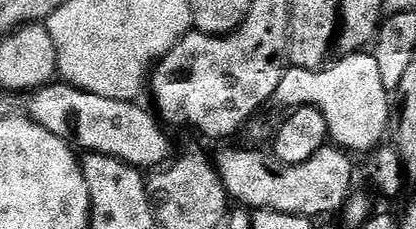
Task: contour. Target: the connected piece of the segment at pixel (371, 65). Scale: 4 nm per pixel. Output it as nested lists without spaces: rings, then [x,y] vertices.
[[[364,50],[339,56],[336,61],[336,64],[328,63],[319,71],[288,67],[281,78],[281,86],[277,86],[275,91],[275,100],[286,110],[321,110],[321,114],[325,114],[328,137],[338,147],[351,154],[374,153],[384,143],[387,119],[391,116],[391,108],[387,105],[389,94],[381,83],[377,58],[370,51]]]

